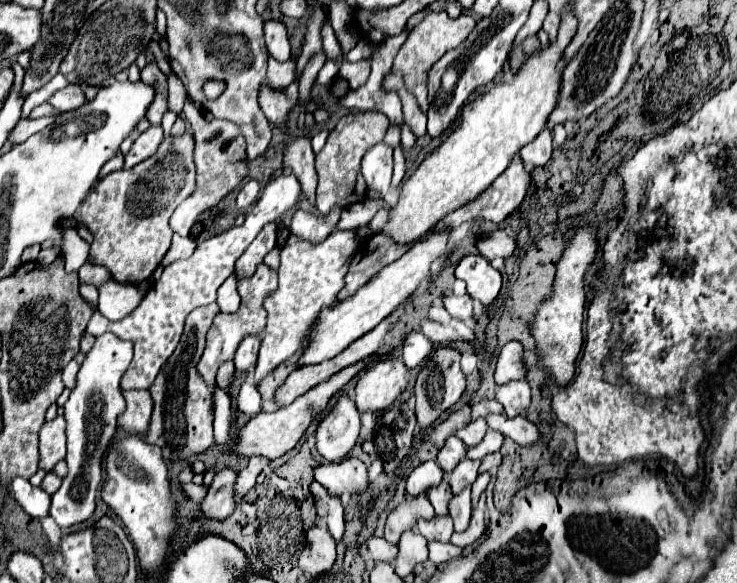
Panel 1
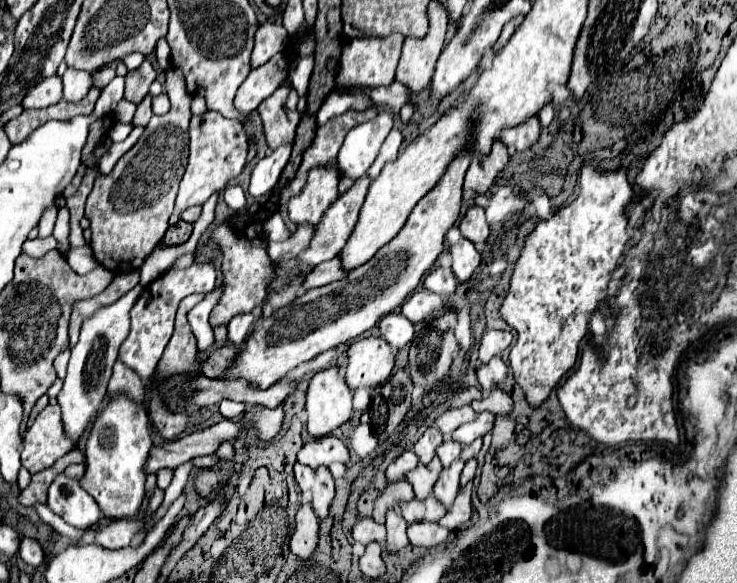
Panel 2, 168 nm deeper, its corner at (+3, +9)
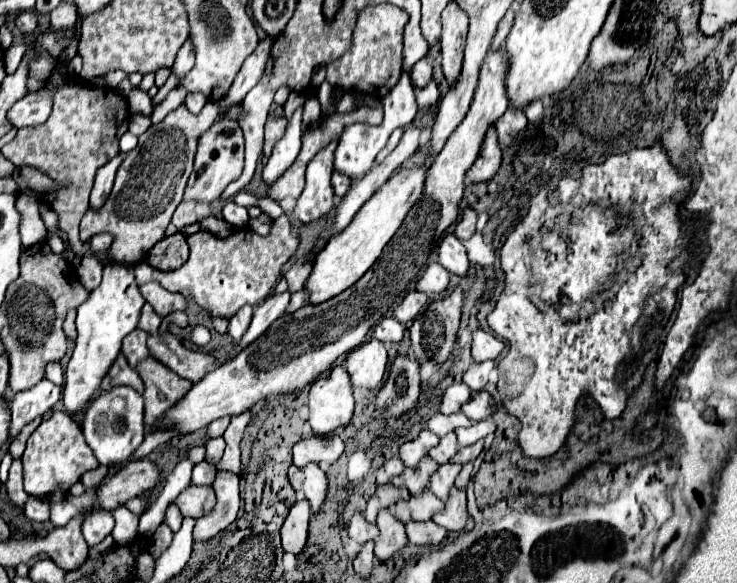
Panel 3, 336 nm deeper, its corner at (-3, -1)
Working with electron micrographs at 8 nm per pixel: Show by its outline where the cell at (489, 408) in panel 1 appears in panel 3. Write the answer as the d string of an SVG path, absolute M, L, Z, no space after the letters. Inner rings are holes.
M452 384L450 388L446 388L444 398L442 398L442 414L456 414L460 412L460 408L472 398L470 388L466 384Z

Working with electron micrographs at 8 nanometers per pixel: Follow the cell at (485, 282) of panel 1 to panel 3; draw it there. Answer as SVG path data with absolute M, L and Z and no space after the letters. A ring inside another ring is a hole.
M446 234L440 242L440 248L438 248L438 256L440 256L440 264L460 276L460 278L466 278L468 276L468 270L470 270L470 260L468 260L468 254L466 254L466 248L464 244L454 236L454 234Z

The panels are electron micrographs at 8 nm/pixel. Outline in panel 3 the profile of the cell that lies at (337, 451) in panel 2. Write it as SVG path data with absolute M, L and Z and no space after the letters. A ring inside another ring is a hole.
M324 436L324 438L308 438L300 440L294 446L294 464L304 468L314 462L318 466L330 466L344 454L344 442L340 436Z

